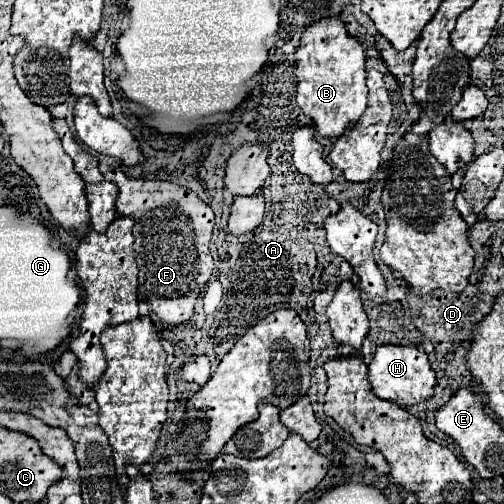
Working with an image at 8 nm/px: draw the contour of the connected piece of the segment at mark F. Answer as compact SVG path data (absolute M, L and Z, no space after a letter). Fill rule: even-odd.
M109 167L103 177L119 187L115 209L135 219L133 237L139 265L139 289L151 303L159 323L179 325L193 317L193 307L213 273L209 239L213 231L213 211L197 193L171 181L137 181L123 171Z

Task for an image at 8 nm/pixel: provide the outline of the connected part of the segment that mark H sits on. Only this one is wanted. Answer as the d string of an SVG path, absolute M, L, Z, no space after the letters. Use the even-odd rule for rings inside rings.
M381 345L381 347L377 347L377 353L369 365L369 383L373 387L373 393L379 399L391 401L399 407L409 407L409 405L417 405L417 403L433 397L437 377L429 365L429 359L427 359L423 347Z

